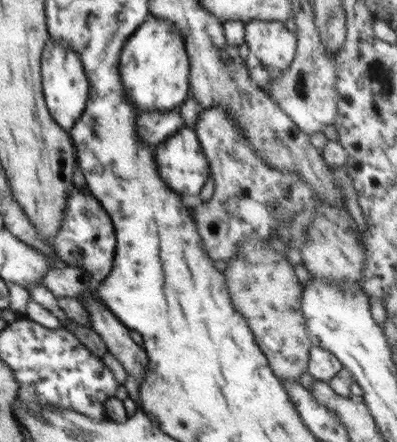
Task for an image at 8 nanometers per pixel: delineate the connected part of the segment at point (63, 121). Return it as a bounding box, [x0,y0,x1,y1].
[41,37,89,131]

